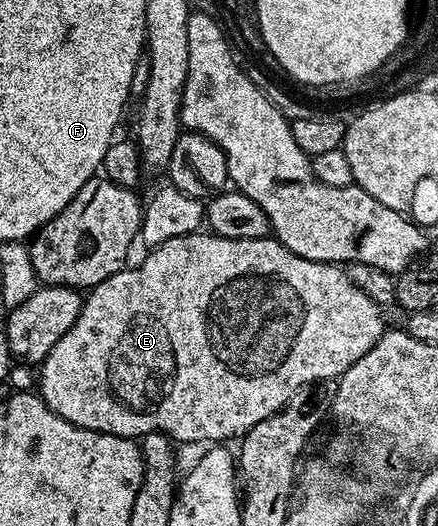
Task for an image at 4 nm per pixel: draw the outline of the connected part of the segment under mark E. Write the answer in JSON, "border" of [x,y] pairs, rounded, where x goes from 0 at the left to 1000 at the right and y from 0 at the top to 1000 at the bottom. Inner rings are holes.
{"border":[[[447,441],[400,449],[333,483],[333,490],[306,513],[281,511],[192,561],[171,616],[144,631],[144,646],[135,646],[135,654],[126,654],[126,662],[116,662],[116,669],[107,669],[89,692],[89,755],[116,783],[162,806],[306,837],[336,825],[377,825],[404,844],[514,844],[525,838],[521,833],[548,835],[566,817],[582,814],[591,798],[610,798],[637,783],[660,766],[669,749],[726,726],[776,719],[801,692],[811,692],[811,684],[820,684],[820,677],[847,669],[852,656],[884,625],[884,614],[870,606],[872,584],[852,574],[838,555],[824,555],[811,540],[801,540],[795,519],[776,504],[701,494],[664,479],[621,449],[537,456],[484,441]]]}

